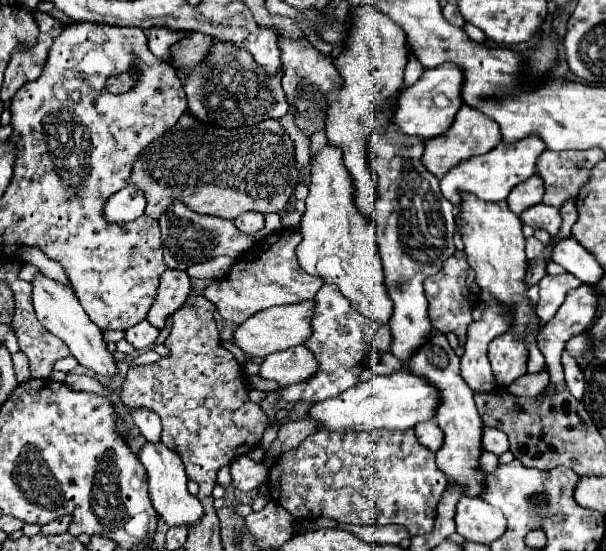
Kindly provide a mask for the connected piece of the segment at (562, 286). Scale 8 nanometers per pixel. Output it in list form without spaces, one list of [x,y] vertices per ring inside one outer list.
[[[561,273],[561,275],[555,275],[555,277],[549,277],[545,275],[541,281],[539,281],[539,303],[537,303],[537,315],[541,317],[541,321],[551,321],[553,315],[557,313],[559,305],[563,303],[565,299],[565,293],[569,289],[575,289],[579,287],[581,281],[577,277],[573,277],[571,273]]]

